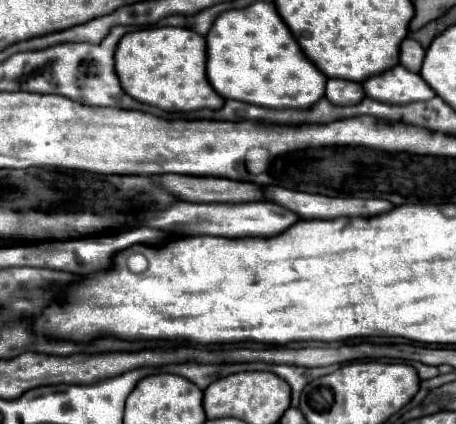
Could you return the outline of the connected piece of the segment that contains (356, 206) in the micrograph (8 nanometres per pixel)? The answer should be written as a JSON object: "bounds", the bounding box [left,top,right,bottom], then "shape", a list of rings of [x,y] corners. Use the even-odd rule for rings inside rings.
{"bounds":[266,186,394,218],"shape":[[[268,186],[266,198],[284,208],[292,208],[302,218],[340,218],[340,216],[378,216],[390,212],[394,204],[380,198],[332,198],[322,194],[306,194],[286,188]]]}

